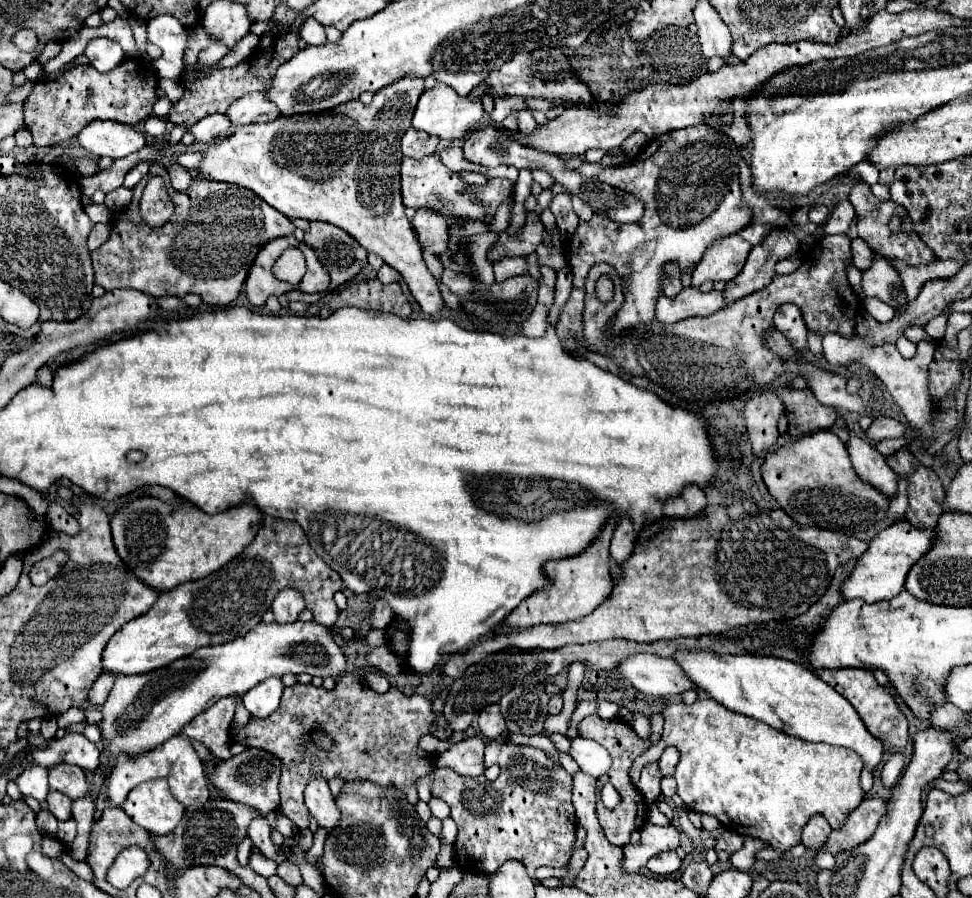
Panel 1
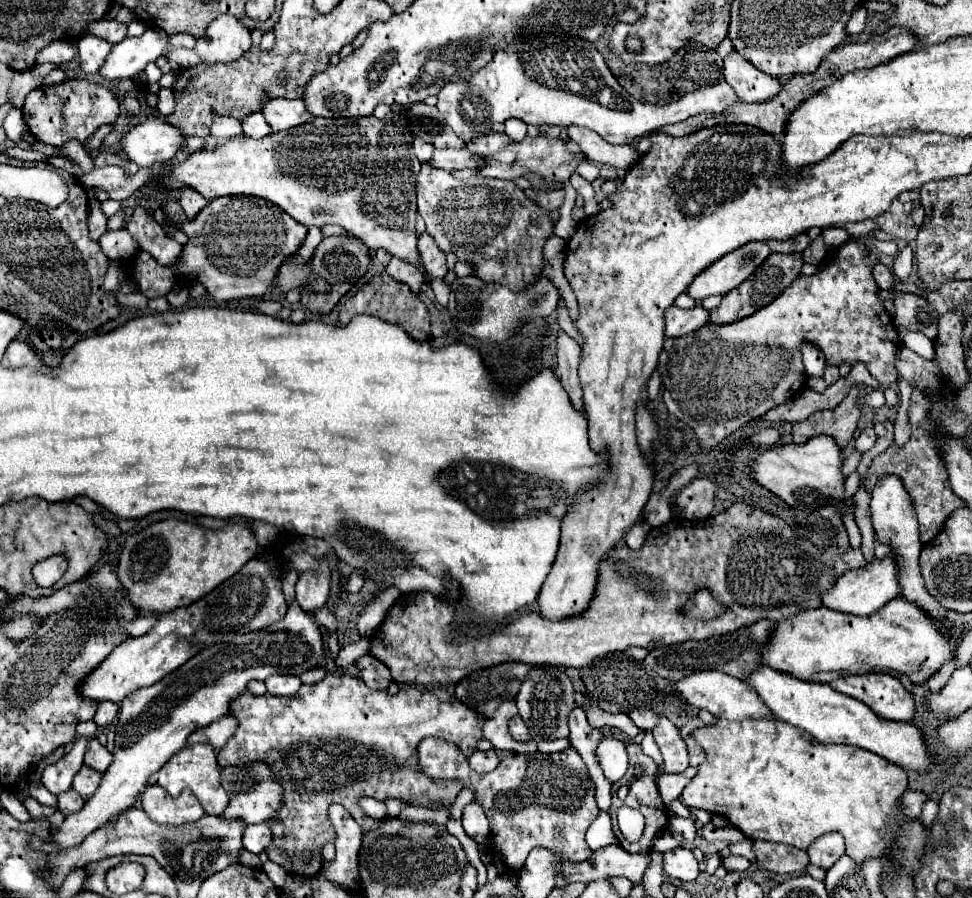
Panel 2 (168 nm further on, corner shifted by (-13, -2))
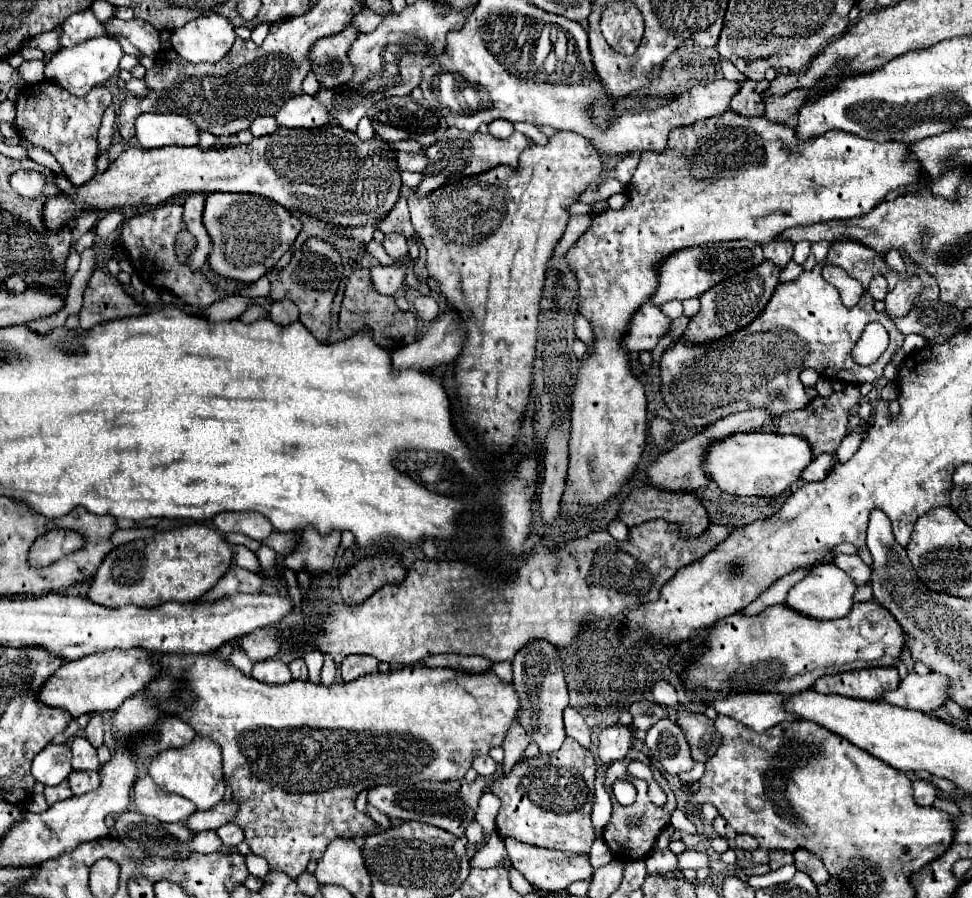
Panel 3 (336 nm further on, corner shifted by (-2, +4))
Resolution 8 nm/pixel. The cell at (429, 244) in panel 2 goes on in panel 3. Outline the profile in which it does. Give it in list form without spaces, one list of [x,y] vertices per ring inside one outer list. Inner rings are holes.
[[[393,264],[393,266],[375,266],[371,270],[371,282],[373,282],[373,288],[379,292],[379,294],[385,294],[385,296],[393,296],[401,286],[403,286],[403,268]]]

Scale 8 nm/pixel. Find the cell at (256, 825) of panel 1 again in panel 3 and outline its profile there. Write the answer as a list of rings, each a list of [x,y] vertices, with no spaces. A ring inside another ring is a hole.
[[[223,824],[215,832],[221,838],[221,842],[227,844],[227,846],[237,846],[239,842],[243,842],[243,830],[239,826],[235,826],[235,824]]]

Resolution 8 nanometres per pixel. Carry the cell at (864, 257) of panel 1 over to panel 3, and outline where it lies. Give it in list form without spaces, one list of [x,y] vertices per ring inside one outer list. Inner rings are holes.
[[[875,276],[869,284],[869,294],[873,296],[873,300],[883,300],[887,294],[887,280],[883,276]]]

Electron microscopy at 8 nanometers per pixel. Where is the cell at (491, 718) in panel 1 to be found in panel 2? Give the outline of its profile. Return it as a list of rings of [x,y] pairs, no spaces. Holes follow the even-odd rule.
[[[514,716],[510,718],[508,722],[508,730],[510,730],[510,736],[518,742],[524,742],[524,740],[530,740],[530,734],[528,734],[528,728],[524,724],[524,720],[520,716]]]

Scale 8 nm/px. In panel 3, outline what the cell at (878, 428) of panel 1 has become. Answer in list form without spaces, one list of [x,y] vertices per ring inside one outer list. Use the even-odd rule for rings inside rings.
[[[821,454],[817,460],[813,460],[813,464],[809,468],[805,468],[805,472],[801,474],[803,482],[819,482],[827,476],[829,468],[833,466],[835,460],[831,460],[829,454]]]

